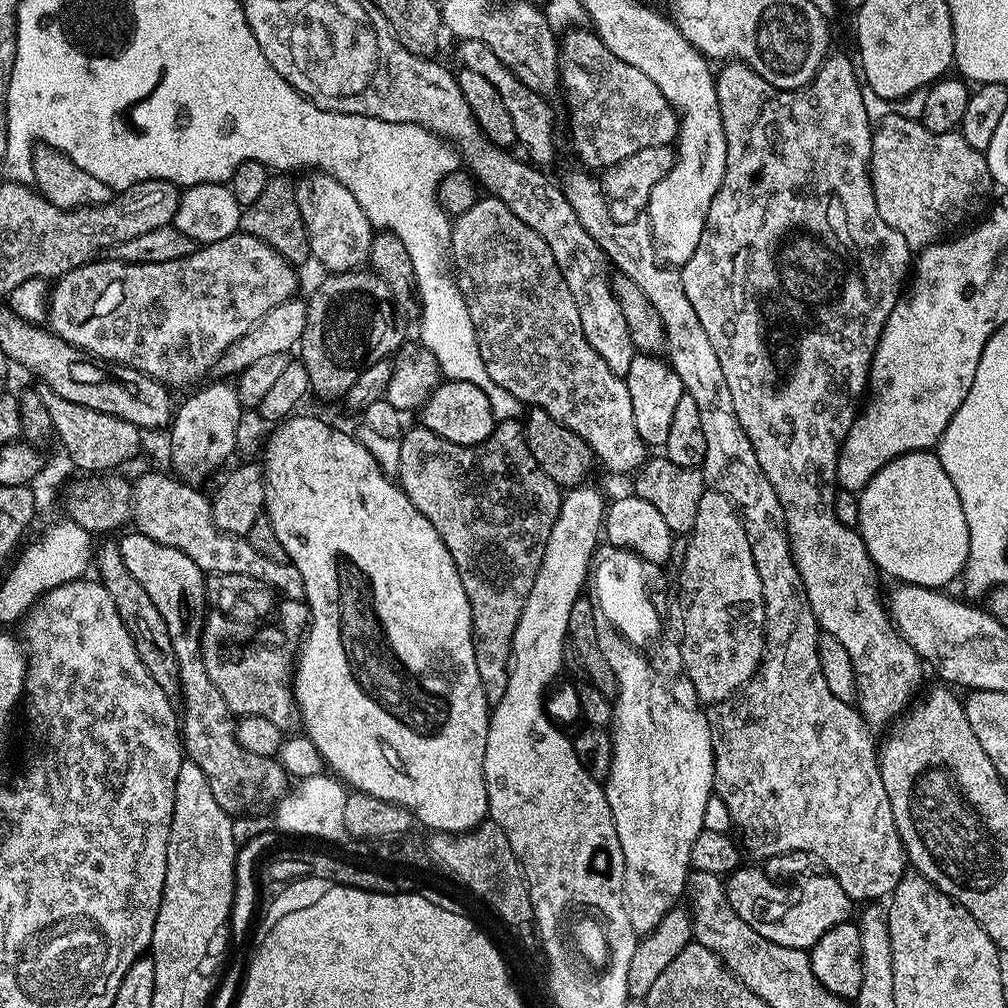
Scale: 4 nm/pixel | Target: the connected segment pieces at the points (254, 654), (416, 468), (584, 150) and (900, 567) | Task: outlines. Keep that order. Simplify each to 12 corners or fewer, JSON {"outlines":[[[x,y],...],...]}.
{"outlines":[[[281,599],[280,628],[248,633],[219,610],[200,636],[210,682],[237,717],[292,734],[294,657],[309,622]],[[519,419],[399,437],[398,483],[470,598],[502,698],[562,489]],[[595,31],[563,35],[584,163],[671,145],[678,112]],[[935,451],[882,466],[858,531],[893,581],[944,590],[968,564]]]}

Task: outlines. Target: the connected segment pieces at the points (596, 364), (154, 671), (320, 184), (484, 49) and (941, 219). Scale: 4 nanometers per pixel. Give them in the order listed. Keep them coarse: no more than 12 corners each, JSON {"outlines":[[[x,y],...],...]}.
{"outlines":[[[485,195],[450,264],[486,370],[610,471],[649,459],[544,239]],[[112,538],[94,572],[134,638],[150,678],[180,695],[166,618],[126,570]],[[327,172],[295,181],[311,259],[329,273],[367,265],[374,229]],[[465,40],[459,63],[502,94],[533,165],[556,152],[552,108],[484,42]],[[919,119],[875,125],[878,214],[909,249],[983,217],[987,155]]]}

